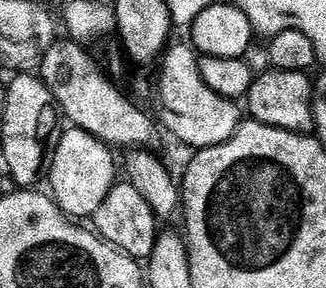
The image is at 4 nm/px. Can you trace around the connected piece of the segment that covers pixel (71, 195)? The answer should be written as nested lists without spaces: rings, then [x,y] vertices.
[[[74,126],[68,129],[67,133],[64,131],[58,137],[53,148],[53,155],[49,160],[49,176],[51,172],[49,192],[55,203],[59,205],[59,209],[68,217],[87,216],[91,218],[101,206],[101,202],[105,202],[111,187],[117,183],[115,156],[111,153],[114,151],[85,130]]]

